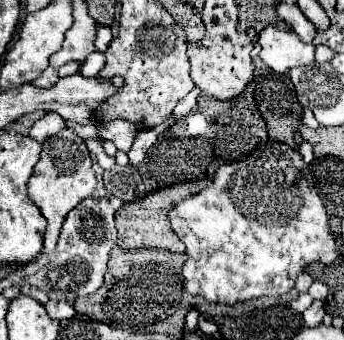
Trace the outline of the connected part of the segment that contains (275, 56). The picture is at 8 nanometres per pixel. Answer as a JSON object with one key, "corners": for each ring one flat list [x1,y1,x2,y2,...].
{"corners":[[264,27,260,31,260,47,260,59,276,73,314,63,314,45,300,41,298,35,288,29]]}

